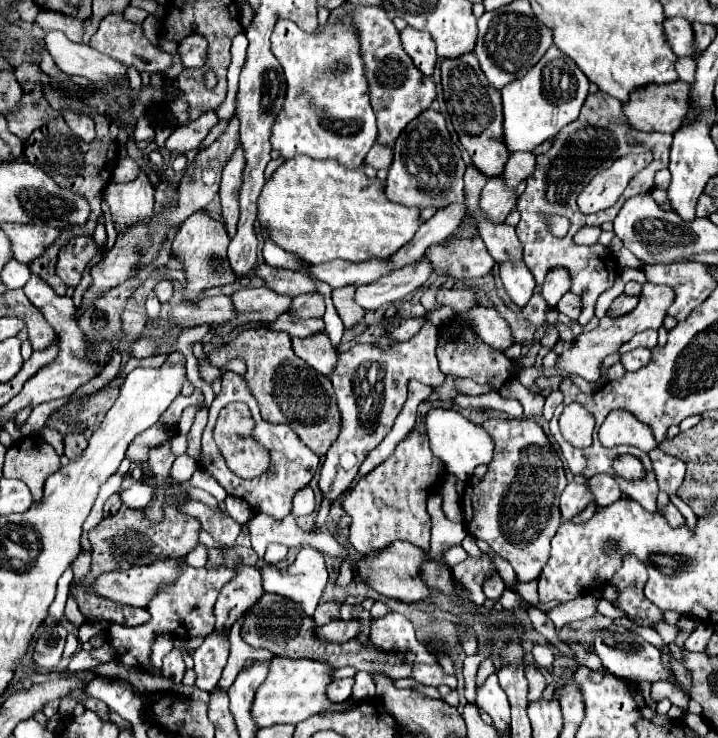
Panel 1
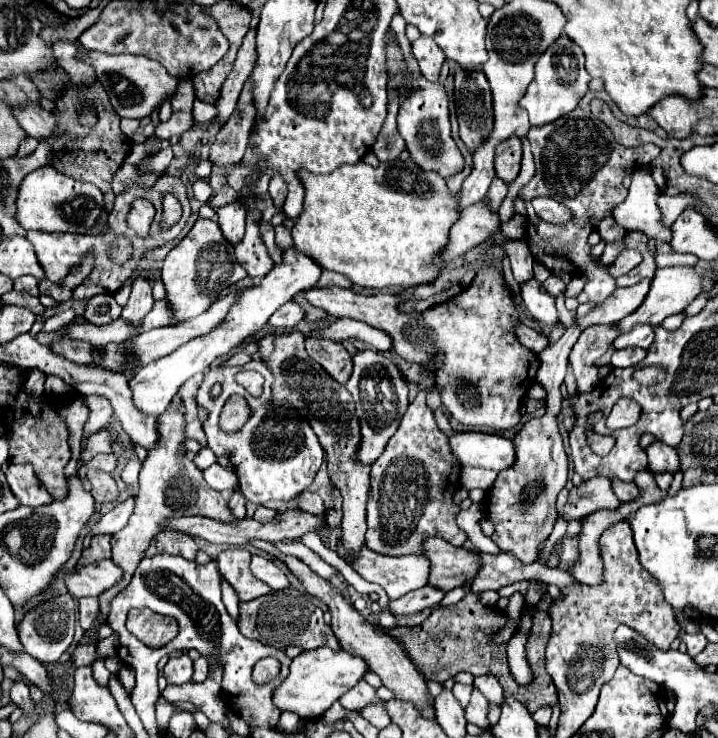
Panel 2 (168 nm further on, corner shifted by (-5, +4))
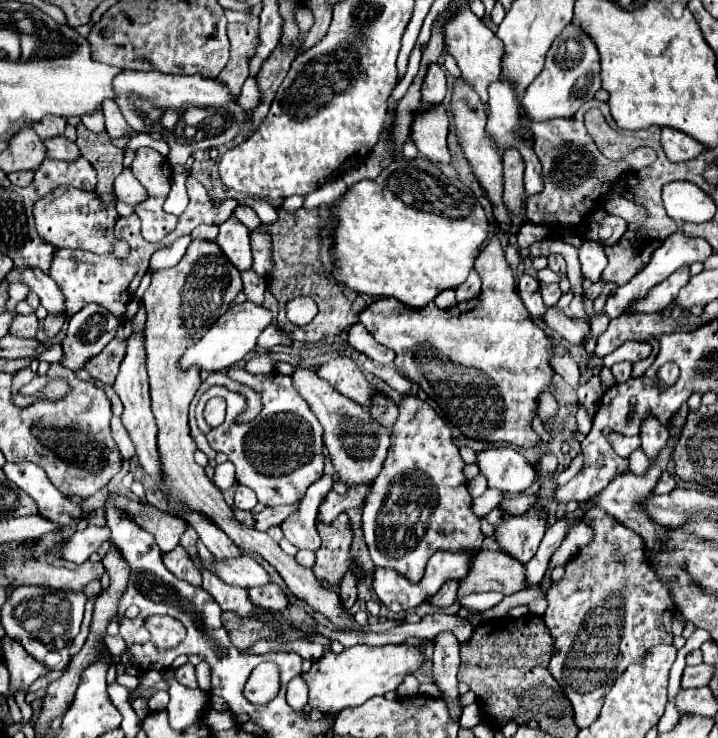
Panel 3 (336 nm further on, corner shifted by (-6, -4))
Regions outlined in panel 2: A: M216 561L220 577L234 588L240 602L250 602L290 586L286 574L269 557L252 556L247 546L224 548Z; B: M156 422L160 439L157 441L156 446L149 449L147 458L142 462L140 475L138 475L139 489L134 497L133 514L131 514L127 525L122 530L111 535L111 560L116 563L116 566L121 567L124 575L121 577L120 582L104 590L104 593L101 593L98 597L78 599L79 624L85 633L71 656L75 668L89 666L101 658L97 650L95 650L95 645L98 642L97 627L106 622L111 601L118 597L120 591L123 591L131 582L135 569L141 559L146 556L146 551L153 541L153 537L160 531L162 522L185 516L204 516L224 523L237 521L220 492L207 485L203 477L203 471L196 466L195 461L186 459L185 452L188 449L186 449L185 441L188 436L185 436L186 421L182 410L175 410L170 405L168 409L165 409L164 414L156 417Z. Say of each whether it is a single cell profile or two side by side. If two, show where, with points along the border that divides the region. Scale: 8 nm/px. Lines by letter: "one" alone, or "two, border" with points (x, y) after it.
A: two, border (252, 556), (248, 566), (249, 569), (272, 590)
B: two, border (98, 597), (99, 608), (95, 622), (85, 631)

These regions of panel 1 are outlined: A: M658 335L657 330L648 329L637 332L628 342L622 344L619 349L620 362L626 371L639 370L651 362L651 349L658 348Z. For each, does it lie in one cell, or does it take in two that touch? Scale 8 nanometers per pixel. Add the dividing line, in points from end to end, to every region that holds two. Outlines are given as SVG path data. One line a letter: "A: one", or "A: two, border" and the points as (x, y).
A: two, border (650, 349), (648, 347), (635, 347), (621, 355)

